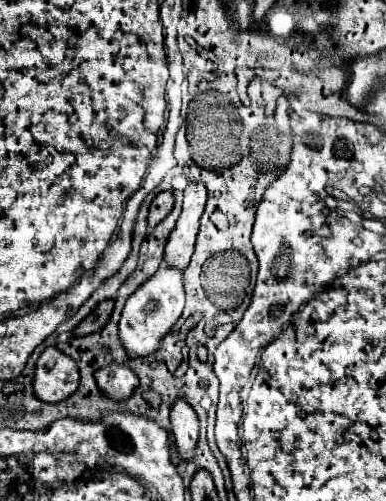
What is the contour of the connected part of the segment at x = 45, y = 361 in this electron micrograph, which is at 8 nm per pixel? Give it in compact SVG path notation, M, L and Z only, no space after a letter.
M54 345L46 347L38 359L34 375L34 393L46 403L58 403L78 389L80 371L70 355L64 355Z

